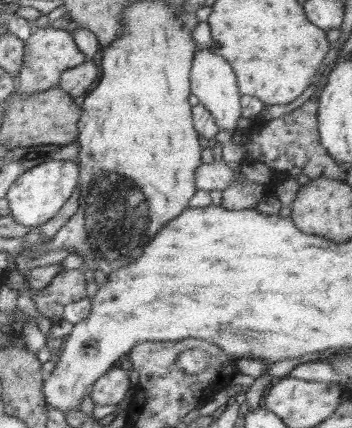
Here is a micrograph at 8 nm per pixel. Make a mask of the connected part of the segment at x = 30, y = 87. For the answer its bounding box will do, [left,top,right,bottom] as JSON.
[16,26,89,96]

